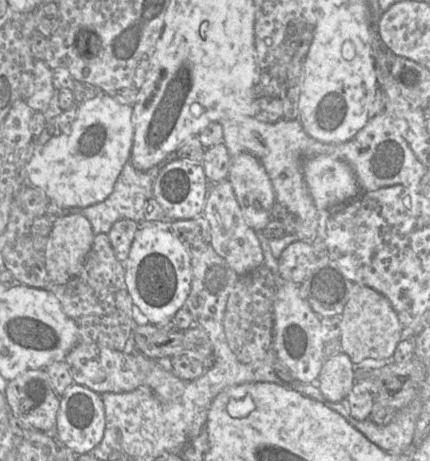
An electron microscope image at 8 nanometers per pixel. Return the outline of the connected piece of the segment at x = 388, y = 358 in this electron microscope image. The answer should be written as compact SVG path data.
M353 284L341 314L341 350L348 355L355 368L379 368L392 363L404 329L389 300L380 292L362 284Z

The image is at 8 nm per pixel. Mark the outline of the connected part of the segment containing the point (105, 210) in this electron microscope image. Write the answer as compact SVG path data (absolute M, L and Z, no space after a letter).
M176 151L168 154L159 164L146 170L140 171L131 163L131 159L123 167L112 193L102 202L84 208L69 209L70 214L79 213L85 216L91 223L91 218L96 218L101 226L101 233L108 234L113 224L121 219L131 219L136 222L142 220L145 207L153 196L153 186L160 171L178 158Z

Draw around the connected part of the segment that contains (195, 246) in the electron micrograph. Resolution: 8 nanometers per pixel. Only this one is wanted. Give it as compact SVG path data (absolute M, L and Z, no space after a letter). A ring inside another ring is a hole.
M203 214L194 219L174 220L170 227L191 259L199 257L210 244L209 226Z

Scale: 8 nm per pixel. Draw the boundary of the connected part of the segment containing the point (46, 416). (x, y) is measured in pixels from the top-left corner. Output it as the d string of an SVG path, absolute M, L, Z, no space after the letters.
M45 368L27 369L6 382L4 396L10 413L40 431L48 431L56 425L56 416L60 406L61 395L52 387Z

